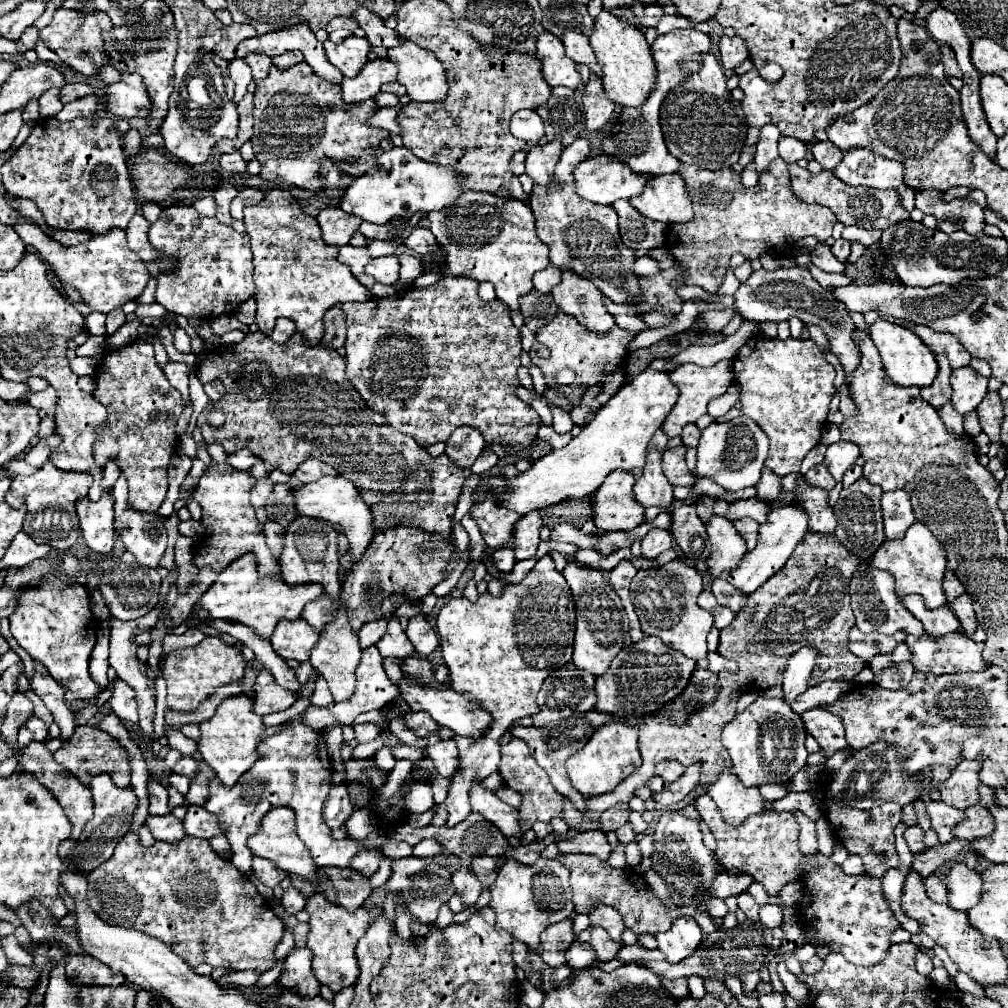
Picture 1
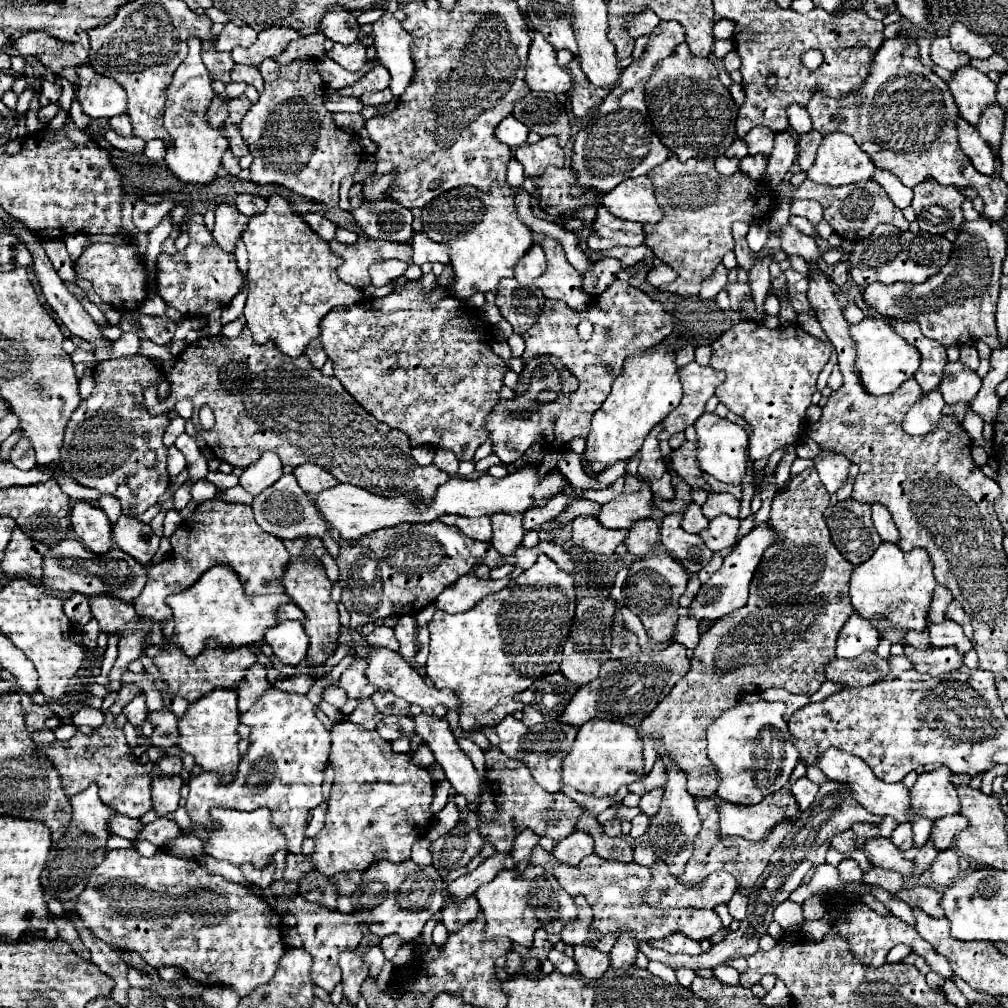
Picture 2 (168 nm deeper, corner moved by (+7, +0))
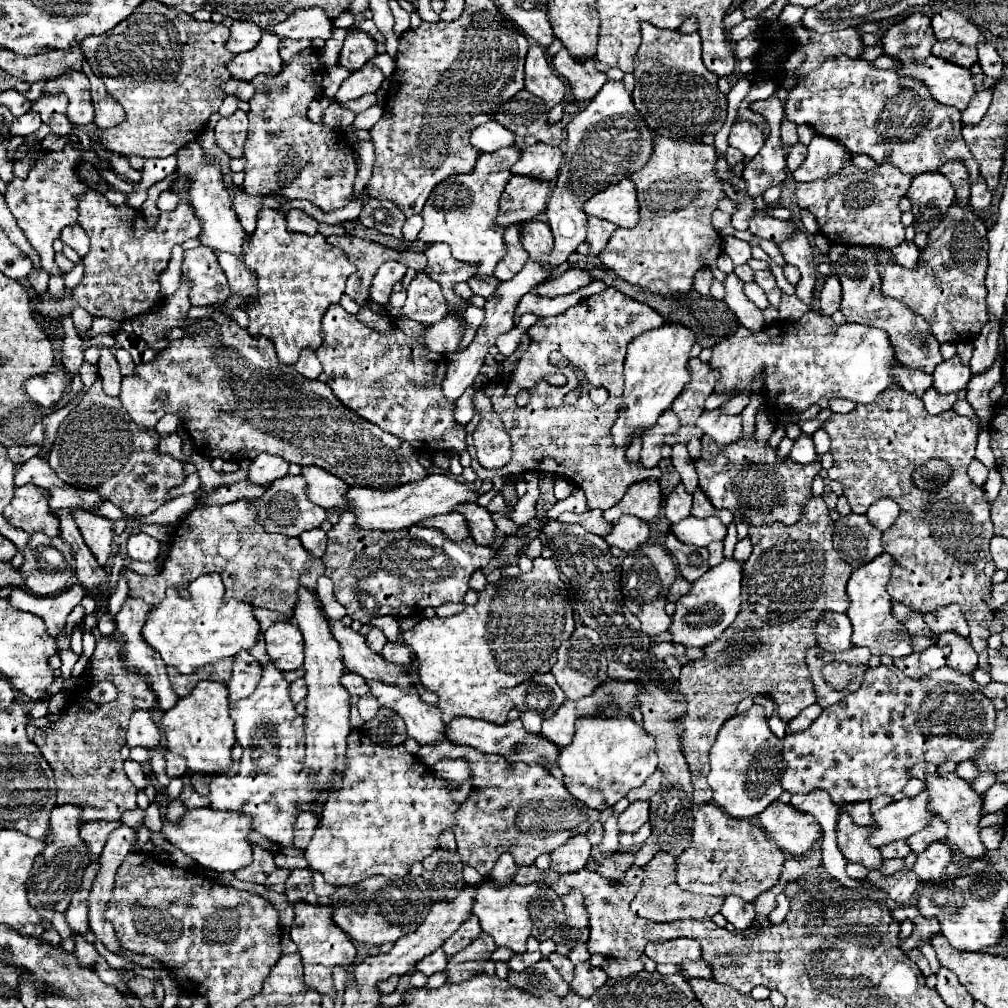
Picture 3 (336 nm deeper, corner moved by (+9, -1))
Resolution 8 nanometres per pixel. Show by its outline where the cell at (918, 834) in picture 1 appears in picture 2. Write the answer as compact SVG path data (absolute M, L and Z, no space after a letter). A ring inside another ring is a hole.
M900 823L896 829L894 829L894 833L892 833L892 843L896 845L896 847L900 847L900 849L910 849L912 845L914 845L914 839L912 839L912 825L910 823Z

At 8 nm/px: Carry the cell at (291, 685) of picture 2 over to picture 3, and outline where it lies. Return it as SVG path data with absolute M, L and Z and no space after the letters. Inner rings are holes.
M304 678L290 684L290 696L292 696L294 704L298 704L300 700L306 698L306 682L304 682Z

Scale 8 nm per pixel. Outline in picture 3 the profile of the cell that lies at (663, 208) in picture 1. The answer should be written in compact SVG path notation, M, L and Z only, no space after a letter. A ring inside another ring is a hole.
M622 178L618 184L594 194L582 210L588 216L612 222L618 228L634 228L638 222L638 200L634 184L630 184L628 178Z

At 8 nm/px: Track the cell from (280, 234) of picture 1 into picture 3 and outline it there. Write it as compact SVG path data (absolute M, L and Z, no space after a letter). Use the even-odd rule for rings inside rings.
M264 208L260 212L256 232L248 238L244 262L258 278L258 304L248 306L250 316L248 332L270 338L276 346L276 354L282 364L296 364L302 348L316 350L322 344L322 316L326 314L330 304L340 302L348 276L356 272L354 264L350 264L348 256L340 248L330 246L322 234L308 236L288 232L284 214L270 208Z

